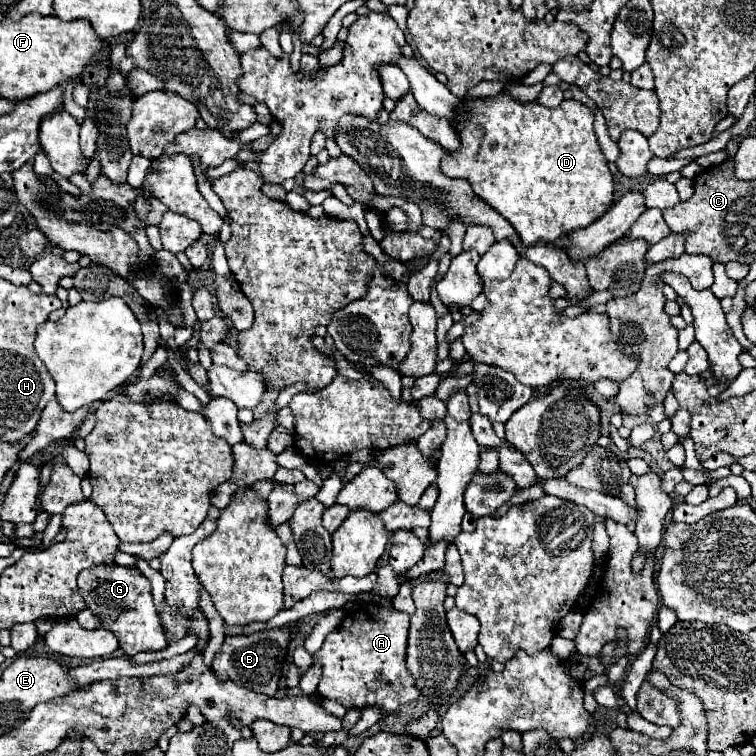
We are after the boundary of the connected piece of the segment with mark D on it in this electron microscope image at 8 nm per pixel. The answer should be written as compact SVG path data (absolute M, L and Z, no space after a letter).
M499 93L487 99L465 99L461 115L453 125L459 131L461 147L443 159L443 173L449 177L467 179L483 201L495 207L519 233L525 245L539 241L553 243L575 229L585 229L605 215L613 205L615 183L607 159L599 147L593 129L593 111L583 103L569 99L559 107L549 109L537 101L519 103L513 97Z

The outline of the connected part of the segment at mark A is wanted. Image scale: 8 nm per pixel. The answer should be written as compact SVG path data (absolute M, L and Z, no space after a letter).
M361 603L349 611L343 623L325 637L319 651L313 653L315 663L321 665L321 681L317 693L325 699L343 703L345 709L363 711L367 707L381 707L385 715L393 713L401 703L415 701L419 689L405 667L409 615L393 607L375 603Z

